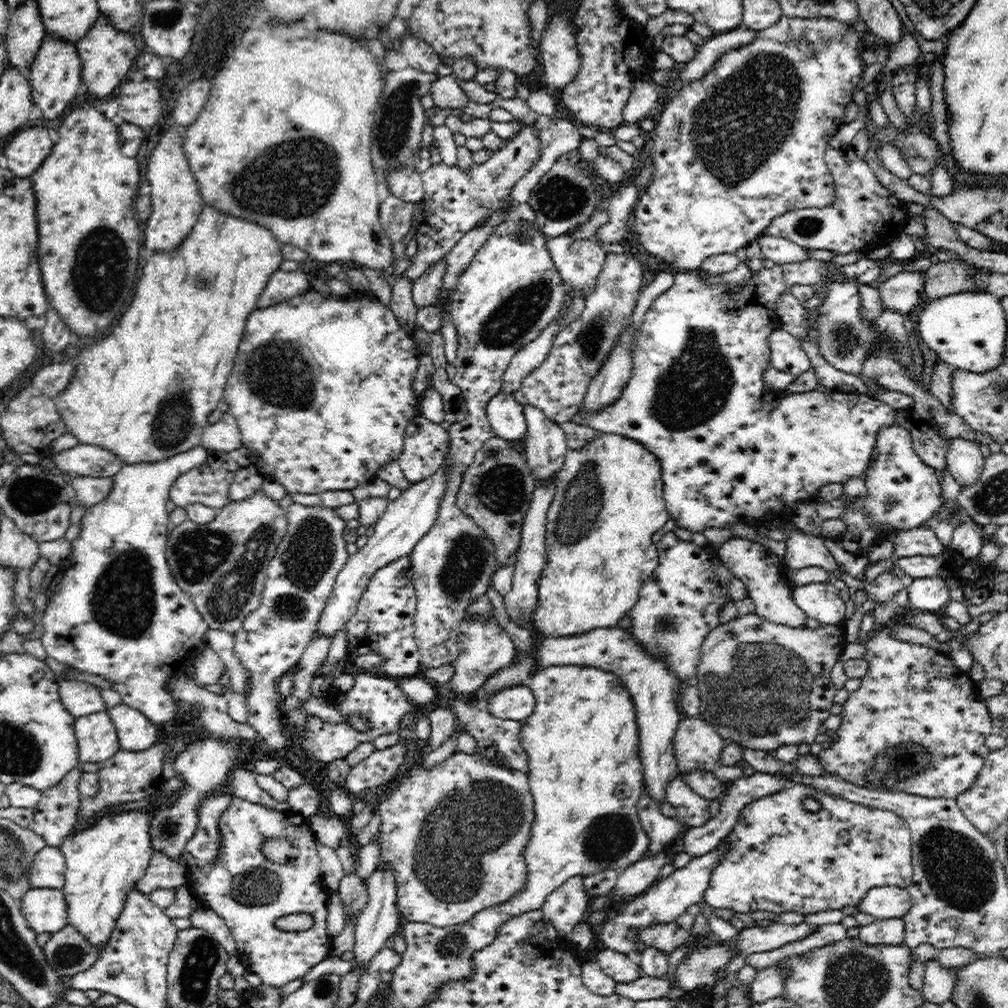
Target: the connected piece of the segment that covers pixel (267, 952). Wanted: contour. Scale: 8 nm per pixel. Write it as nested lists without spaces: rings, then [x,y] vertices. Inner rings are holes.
[[[234,796],[230,806],[220,815],[221,853],[215,865],[195,866],[188,870],[187,885],[197,892],[201,904],[216,912],[225,920],[237,944],[237,957],[249,972],[258,974],[262,983],[282,988],[288,982],[301,979],[313,966],[327,959],[333,947],[333,937],[328,934],[326,918],[330,904],[330,892],[323,884],[321,860],[317,851],[317,840],[310,828],[309,819],[290,808],[274,810],[263,804],[254,804]],[[286,839],[294,842],[299,855],[288,862],[274,862],[262,850],[266,841]],[[306,913],[314,918],[311,928],[304,931],[284,931],[276,927],[278,918],[288,914]]]

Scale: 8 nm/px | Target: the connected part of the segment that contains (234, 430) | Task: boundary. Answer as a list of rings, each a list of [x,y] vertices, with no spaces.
[[[224,413],[217,424],[212,424],[206,428],[201,444],[211,454],[230,452],[244,447],[242,435],[232,414]]]

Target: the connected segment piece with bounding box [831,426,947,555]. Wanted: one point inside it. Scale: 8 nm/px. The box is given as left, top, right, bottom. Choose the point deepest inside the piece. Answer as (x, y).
(902, 493)

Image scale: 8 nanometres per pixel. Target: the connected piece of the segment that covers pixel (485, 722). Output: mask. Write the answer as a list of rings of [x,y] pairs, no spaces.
[[[457,695],[451,696],[449,706],[452,707],[457,718],[459,730],[469,732],[477,740],[477,752],[490,759],[496,765],[508,769],[529,772],[528,756],[520,742],[520,726],[522,723],[517,720],[504,720],[492,716],[487,710],[477,709],[471,706],[466,700],[461,700]]]

